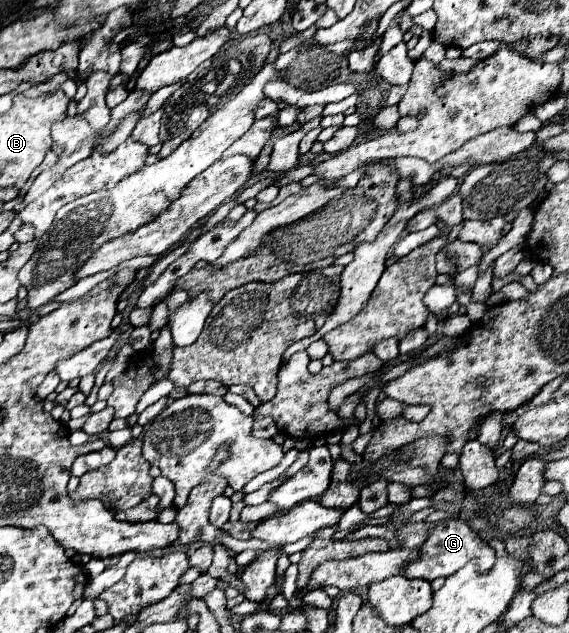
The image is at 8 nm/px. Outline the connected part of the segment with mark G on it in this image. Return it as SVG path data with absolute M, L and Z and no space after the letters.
M451 520L451 522L439 522L435 530L431 530L427 542L421 546L421 556L419 560L411 562L405 568L405 576L407 578L425 578L429 582L433 582L435 578L447 578L451 574L455 574L461 566L465 566L469 560L477 560L477 570L479 572L489 572L495 564L495 550L483 542L477 532L473 532L469 528L469 524L465 520Z

